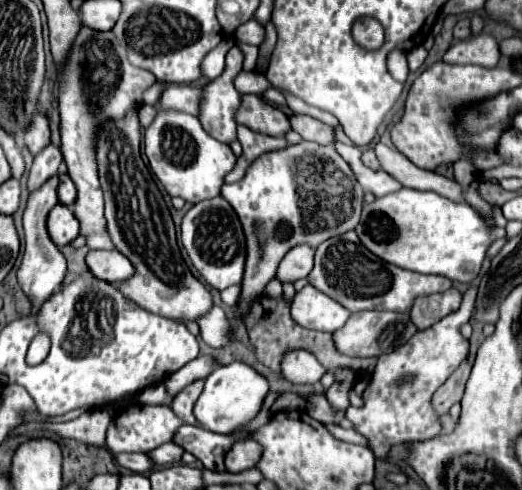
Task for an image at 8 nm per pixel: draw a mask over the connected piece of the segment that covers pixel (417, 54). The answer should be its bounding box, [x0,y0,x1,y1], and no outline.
[408,45,428,73]

